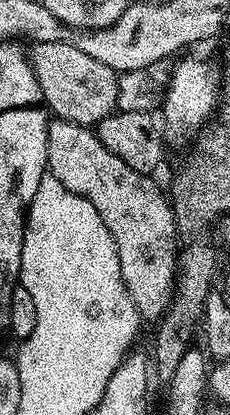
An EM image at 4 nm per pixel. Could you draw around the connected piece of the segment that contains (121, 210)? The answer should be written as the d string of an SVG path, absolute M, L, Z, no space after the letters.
M56 118L48 123L48 170L70 192L90 200L102 216L102 224L110 232L114 240L114 248L118 252L118 264L122 272L122 280L128 289L130 300L136 305L141 319L159 320L164 317L172 304L172 291L176 289L176 272L178 269L178 235L172 216L171 201L160 191L155 177L134 172L130 164L125 164L102 140L98 140L95 129L77 122L67 122L64 118Z

